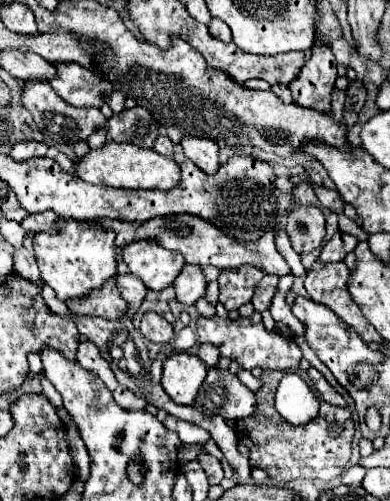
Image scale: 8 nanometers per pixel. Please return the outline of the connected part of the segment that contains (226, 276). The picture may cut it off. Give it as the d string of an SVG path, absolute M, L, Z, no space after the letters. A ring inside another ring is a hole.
M241 266L237 270L223 270L219 276L219 302L227 312L239 310L253 296L255 286L265 276L263 270L253 266Z

